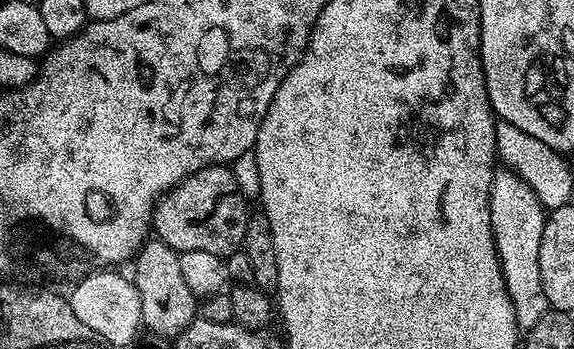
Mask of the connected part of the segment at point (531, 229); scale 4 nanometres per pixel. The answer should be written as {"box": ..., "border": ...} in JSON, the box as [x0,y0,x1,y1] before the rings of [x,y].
{"box":[489,169,550,333],"border":[[[508,169],[494,170],[489,208],[493,240],[497,243],[497,260],[501,263],[505,288],[515,309],[517,330],[524,333],[532,329],[535,321],[539,321],[545,311],[550,310],[539,271],[539,245],[547,211],[541,206],[533,190],[515,172]]]}

